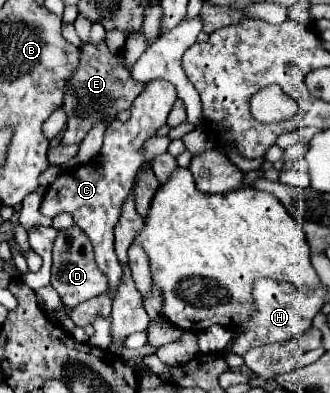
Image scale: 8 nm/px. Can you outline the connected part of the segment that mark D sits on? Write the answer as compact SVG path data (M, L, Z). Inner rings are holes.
M78 225L58 231L58 237L56 237L54 249L52 249L52 281L50 281L50 285L60 293L62 301L68 309L74 309L76 305L108 291L108 279L96 265L92 243Z

